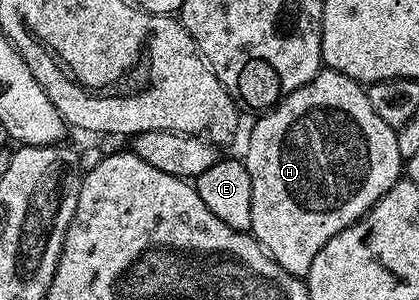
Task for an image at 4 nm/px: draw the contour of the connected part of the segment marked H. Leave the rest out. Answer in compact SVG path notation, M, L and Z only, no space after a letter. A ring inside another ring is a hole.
M328 68L321 69L311 81L295 88L295 92L282 98L276 106L264 111L258 118L261 119L254 124L253 131L249 134L249 147L246 148L245 154L243 153L245 167L251 176L251 233L257 239L257 243L275 260L275 264L279 264L279 268L291 272L291 276L305 280L309 277L311 260L319 256L323 244L327 244L327 240L331 240L339 232L343 232L348 226L358 222L402 177L403 154L401 158L401 142L397 139L398 131L389 126L387 120L379 117L375 113L375 108L371 108L371 100L362 83L343 76L343 72Z

